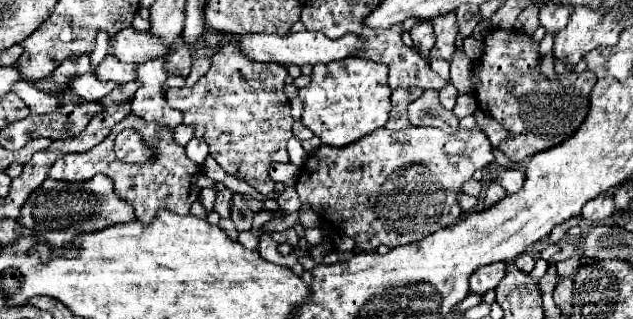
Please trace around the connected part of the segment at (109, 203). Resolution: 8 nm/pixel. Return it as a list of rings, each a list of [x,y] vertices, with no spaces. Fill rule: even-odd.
[[[95,175],[93,179],[87,179],[83,183],[45,179],[45,183],[37,187],[33,195],[29,195],[19,217],[19,223],[43,237],[49,249],[73,247],[75,235],[103,231],[105,227],[131,221],[137,221],[133,207],[129,207],[129,203],[125,203],[125,199],[121,199],[113,191],[113,181],[105,175]]]

